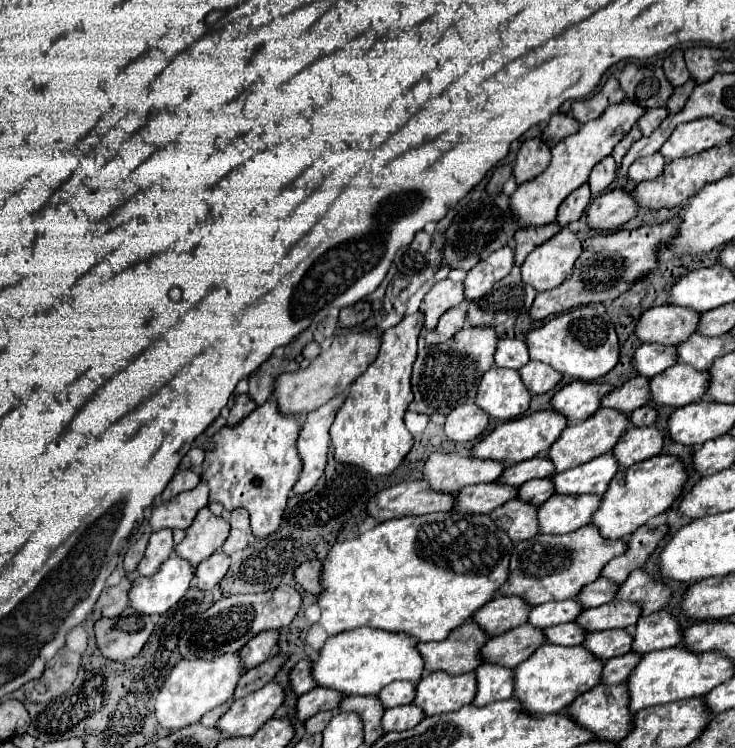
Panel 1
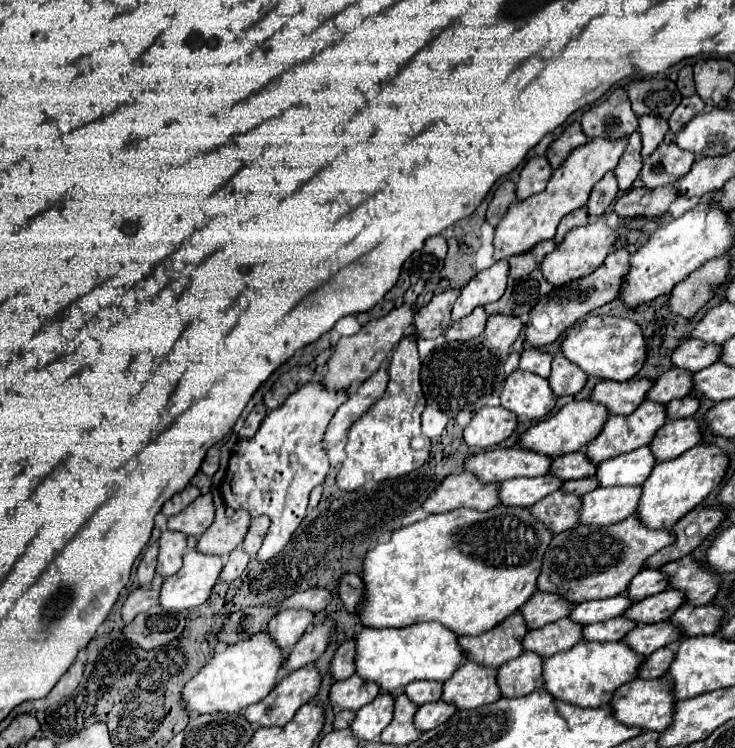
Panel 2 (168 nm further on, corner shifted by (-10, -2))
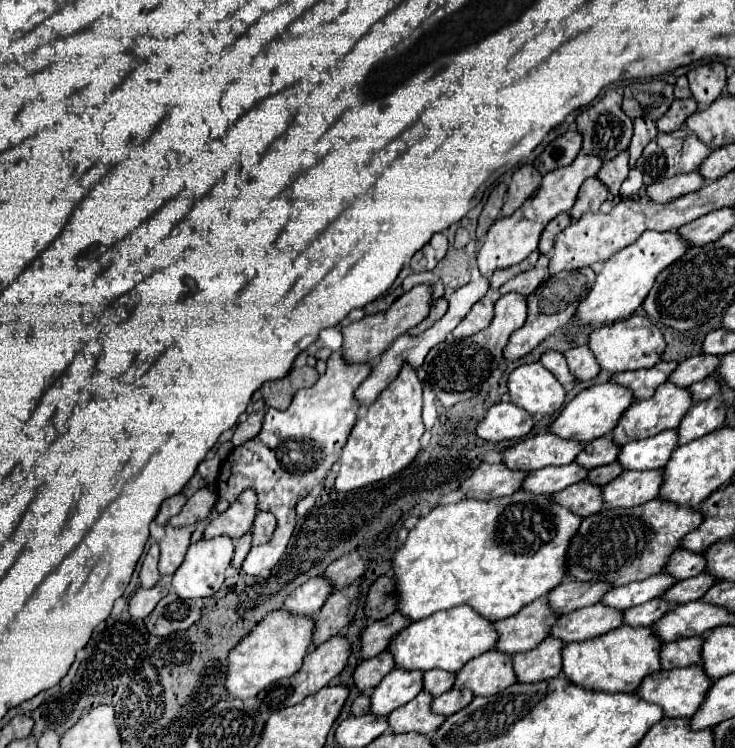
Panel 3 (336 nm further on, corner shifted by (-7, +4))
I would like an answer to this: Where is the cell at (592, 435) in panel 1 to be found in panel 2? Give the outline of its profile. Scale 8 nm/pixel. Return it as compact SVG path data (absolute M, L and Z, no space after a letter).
M644 401L634 413L626 415L626 417L620 417L620 415L610 415L608 421L604 423L600 435L596 439L592 439L582 451L586 455L586 459L590 463L600 463L604 459L610 459L610 457L618 457L622 453L630 453L642 445L648 445L652 441L652 435L666 423L666 415L664 415L664 405L660 403L650 403L650 401Z

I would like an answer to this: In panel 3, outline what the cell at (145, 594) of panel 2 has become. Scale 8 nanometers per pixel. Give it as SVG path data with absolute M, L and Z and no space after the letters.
M155 585L153 589L139 589L129 601L129 613L135 619L145 619L165 595L167 589L163 585Z

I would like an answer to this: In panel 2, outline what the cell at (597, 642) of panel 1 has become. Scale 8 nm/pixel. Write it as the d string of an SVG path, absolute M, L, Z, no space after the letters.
M660 621L660 623L652 623L652 625L636 625L632 631L628 631L628 635L622 637L622 643L628 645L634 653L644 657L644 655L650 655L652 651L672 643L678 637L680 635L676 635L676 631L672 631L672 623Z

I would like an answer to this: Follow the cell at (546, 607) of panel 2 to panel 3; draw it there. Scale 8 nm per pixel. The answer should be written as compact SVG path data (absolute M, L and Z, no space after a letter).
M563 581L547 597L559 613L571 613L581 607L599 603L611 589L607 581Z

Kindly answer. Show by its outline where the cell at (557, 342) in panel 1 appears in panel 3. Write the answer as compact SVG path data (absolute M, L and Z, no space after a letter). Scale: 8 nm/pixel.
M631 315L627 319L615 321L611 325L595 327L589 337L589 347L595 353L601 369L611 371L611 373L653 367L661 359L665 345L667 343L665 343L661 329L657 325L653 325L647 317L641 317L641 315Z

